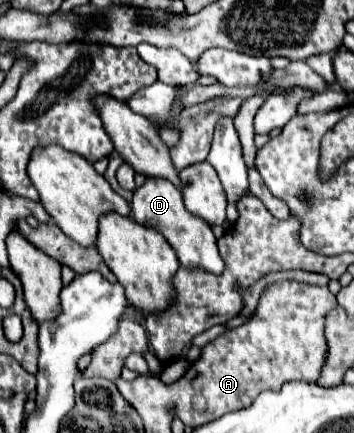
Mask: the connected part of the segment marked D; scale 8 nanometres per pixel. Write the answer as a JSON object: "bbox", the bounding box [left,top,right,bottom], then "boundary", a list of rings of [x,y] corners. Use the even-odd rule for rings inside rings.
{"bbox":[131,180,223,274],"boundary":[[[145,180],[143,188],[137,188],[135,194],[133,194],[131,210],[133,210],[133,218],[139,224],[145,224],[145,226],[153,228],[153,230],[161,232],[167,238],[167,242],[177,252],[179,264],[183,268],[187,268],[187,270],[201,268],[201,270],[211,272],[211,274],[221,274],[223,272],[223,260],[219,256],[217,238],[215,238],[211,226],[205,224],[201,218],[193,216],[185,208],[179,190],[175,190],[175,186],[171,182],[165,182],[165,180]]]}

